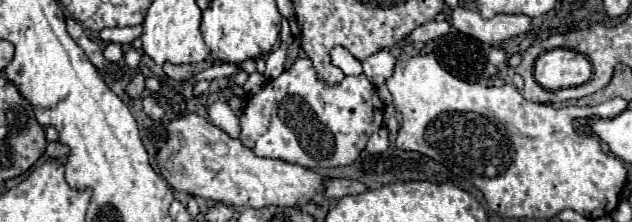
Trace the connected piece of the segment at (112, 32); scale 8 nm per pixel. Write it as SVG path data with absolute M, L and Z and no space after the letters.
M139 25L128 26L124 28L105 28L100 31L99 35L103 41L107 41L107 43L120 43L123 45L131 45L135 39L139 39L141 37L141 27Z

